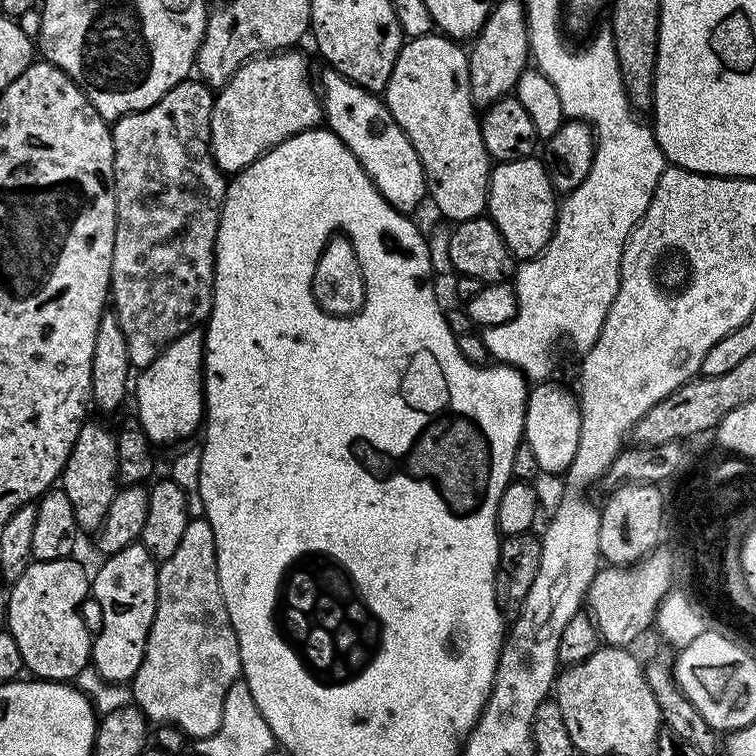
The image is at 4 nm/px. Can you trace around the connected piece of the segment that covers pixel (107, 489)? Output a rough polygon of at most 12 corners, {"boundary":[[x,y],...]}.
{"boundary":[[89,419],[60,474],[81,533],[118,490],[116,433]]}

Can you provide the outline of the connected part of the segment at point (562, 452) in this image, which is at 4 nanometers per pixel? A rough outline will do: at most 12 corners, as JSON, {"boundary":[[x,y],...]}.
{"boundary":[[529,389],[524,442],[541,473],[564,474],[581,441],[577,397]]}

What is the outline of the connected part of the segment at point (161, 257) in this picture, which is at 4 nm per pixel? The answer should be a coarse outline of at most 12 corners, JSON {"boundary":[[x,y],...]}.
{"boundary":[[213,89],[111,125],[110,304],[143,370],[212,312]]}

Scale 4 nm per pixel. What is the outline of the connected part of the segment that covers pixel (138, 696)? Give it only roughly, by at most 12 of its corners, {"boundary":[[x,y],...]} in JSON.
{"boundary":[[214,530],[159,565],[130,682],[153,725],[218,730],[242,676]]}

